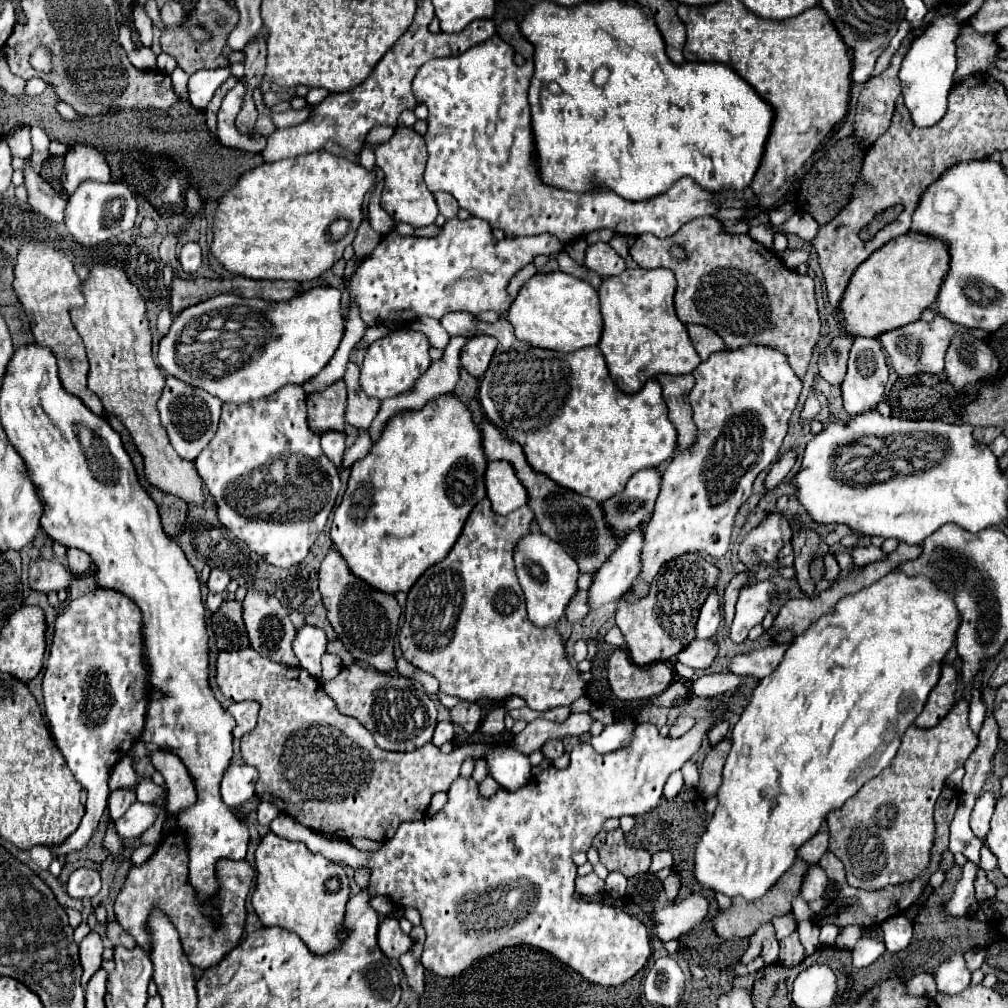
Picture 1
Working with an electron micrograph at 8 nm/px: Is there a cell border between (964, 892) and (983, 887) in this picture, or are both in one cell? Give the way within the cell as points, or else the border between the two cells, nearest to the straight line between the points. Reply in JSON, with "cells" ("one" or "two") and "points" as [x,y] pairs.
{"cells":"two","points":[[977,902],[977,898],[975,897],[974,880],[978,868]]}

